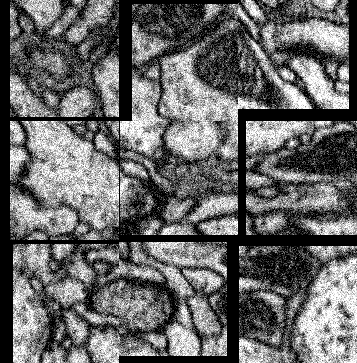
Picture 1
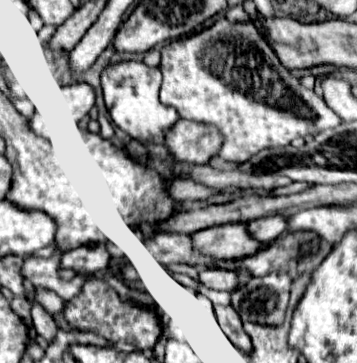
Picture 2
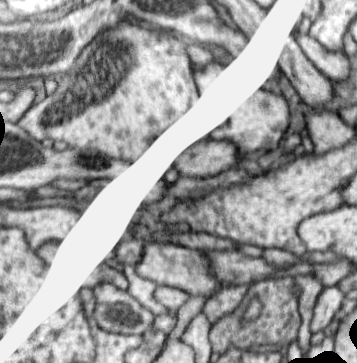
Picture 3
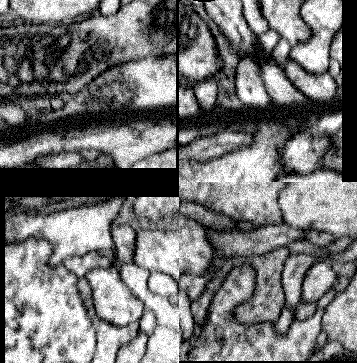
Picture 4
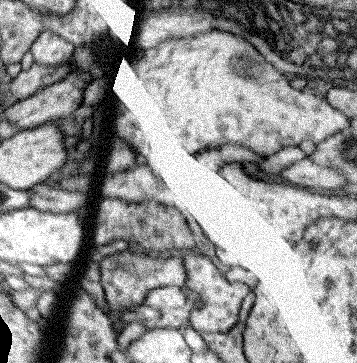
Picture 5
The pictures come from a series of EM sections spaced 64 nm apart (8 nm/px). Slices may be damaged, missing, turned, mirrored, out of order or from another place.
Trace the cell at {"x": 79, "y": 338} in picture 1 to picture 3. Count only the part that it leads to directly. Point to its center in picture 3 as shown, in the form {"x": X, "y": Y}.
{"x": 331, "y": 300}

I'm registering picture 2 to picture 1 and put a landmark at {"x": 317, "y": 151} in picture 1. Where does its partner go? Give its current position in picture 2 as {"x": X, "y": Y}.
{"x": 322, "y": 150}

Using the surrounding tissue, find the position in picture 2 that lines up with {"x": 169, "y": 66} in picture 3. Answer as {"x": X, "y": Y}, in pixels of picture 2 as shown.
{"x": 179, "y": 72}

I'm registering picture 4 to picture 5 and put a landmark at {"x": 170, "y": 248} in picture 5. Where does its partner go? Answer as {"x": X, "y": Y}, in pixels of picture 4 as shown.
{"x": 152, "y": 228}

